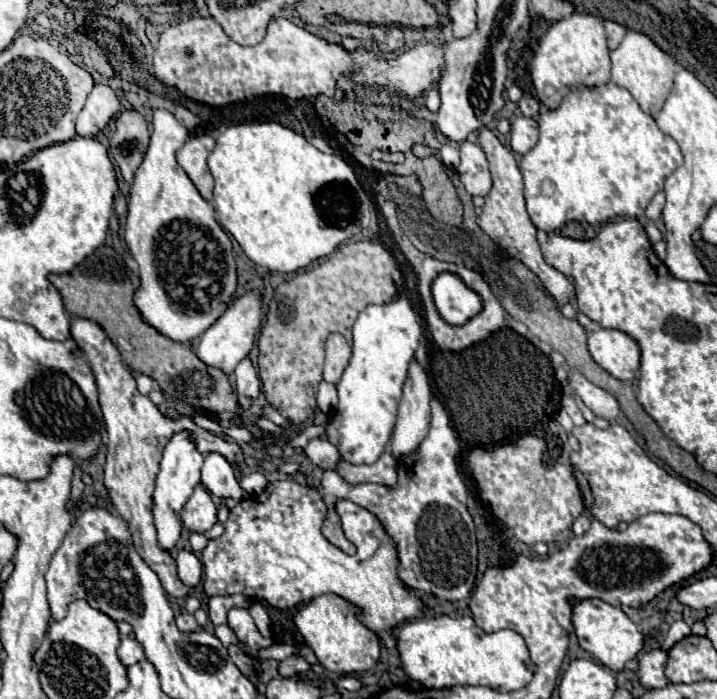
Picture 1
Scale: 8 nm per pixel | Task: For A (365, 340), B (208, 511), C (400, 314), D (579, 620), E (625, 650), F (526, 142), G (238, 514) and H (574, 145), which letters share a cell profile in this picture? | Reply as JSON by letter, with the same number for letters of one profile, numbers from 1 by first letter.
{"A":1,"B":2,"C":1,"D":3,"E":3,"F":4,"G":5,"H":6}

